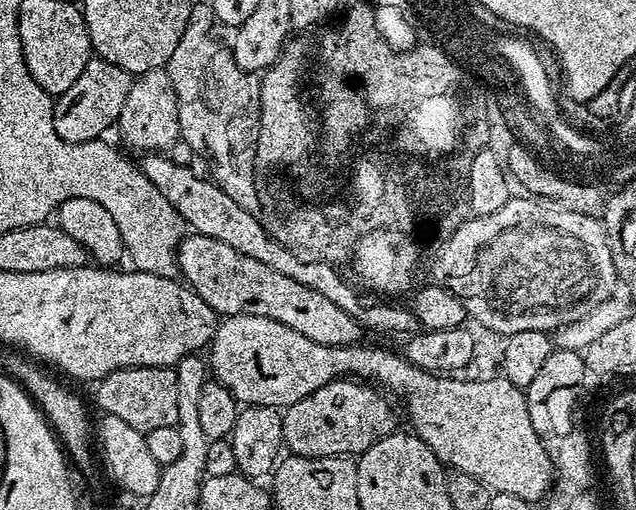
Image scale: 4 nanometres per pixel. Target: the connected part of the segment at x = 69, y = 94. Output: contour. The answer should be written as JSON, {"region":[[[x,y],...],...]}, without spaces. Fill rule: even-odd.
{"region":[[[99,58],[89,60],[86,70],[78,74],[74,86],[55,97],[52,113],[58,138],[71,144],[85,144],[101,139],[105,135],[104,131],[119,121],[122,105],[126,103],[126,94],[130,94],[133,79],[133,73],[122,70],[122,66],[114,66],[114,62],[106,62]]]}

